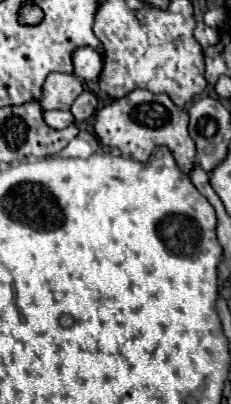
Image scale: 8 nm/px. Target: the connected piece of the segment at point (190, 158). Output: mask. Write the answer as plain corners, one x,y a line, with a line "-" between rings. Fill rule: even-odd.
135,90
113,100
95,114
95,134
105,146
119,148
123,156
133,156
139,162
145,162
153,148
167,146
183,172
189,172
195,162
195,142
187,132
187,124
187,112
177,108
167,94
153,94
147,90

